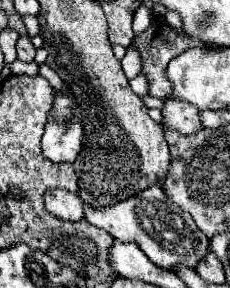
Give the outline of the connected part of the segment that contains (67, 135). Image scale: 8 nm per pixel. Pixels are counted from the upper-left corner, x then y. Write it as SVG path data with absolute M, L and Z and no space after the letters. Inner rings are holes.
M50 120L46 122L46 130L42 136L42 156L46 160L54 164L60 164L60 162L72 164L80 154L80 148L82 148L82 126L78 124L78 120L74 120L74 124L50 124Z

